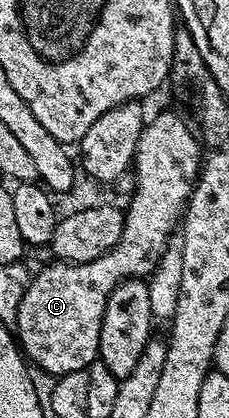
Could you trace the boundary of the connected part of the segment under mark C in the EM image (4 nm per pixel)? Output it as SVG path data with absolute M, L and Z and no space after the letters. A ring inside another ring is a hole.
M180 114L151 116L134 152L132 173L138 176L138 182L130 206L125 206L122 234L117 243L94 261L79 265L53 263L31 276L30 285L20 299L16 340L37 368L59 378L65 373L87 370L92 362L99 360L100 327L108 295L121 281L145 278L145 273L157 267L166 240L179 224L192 186L198 180L204 161L201 148L199 134Z

